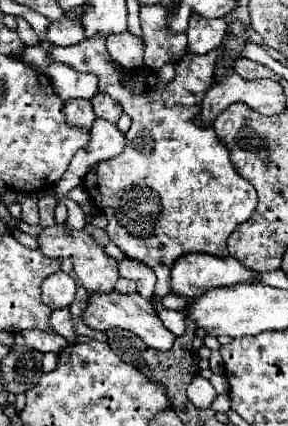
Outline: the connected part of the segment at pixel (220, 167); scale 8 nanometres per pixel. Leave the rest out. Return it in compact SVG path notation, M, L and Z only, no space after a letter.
M98 36L90 40L82 40L76 46L52 48L52 50L44 50L42 46L26 46L20 52L22 62L30 64L30 68L42 74L46 72L46 64L54 60L60 64L68 64L78 72L98 76L98 92L106 92L108 96L112 96L112 100L116 100L122 106L122 110L132 118L132 126L126 134L126 148L122 150L122 154L110 160L102 160L102 164L90 168L96 180L94 184L90 184L88 194L108 218L106 232L110 240L118 244L118 248L122 248L122 252L126 252L128 258L144 262L156 272L156 286L152 300L154 298L162 300L166 294L171 293L171 290L168 290L168 278L170 278L170 268L178 256L188 252L206 252L212 256L226 258L228 236L240 222L248 220L252 208L256 208L256 190L232 166L230 150L226 148L226 144L218 140L212 128L202 128L194 124L206 88L210 88L212 84L214 60L218 60L218 52L222 52L222 46L218 46L214 52L208 52L204 56L184 56L176 64L176 76L170 82L162 80L154 70L138 70L126 74L120 68L114 68L114 60L106 52L104 38Z

